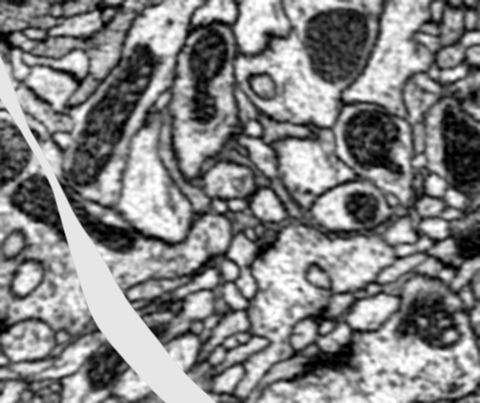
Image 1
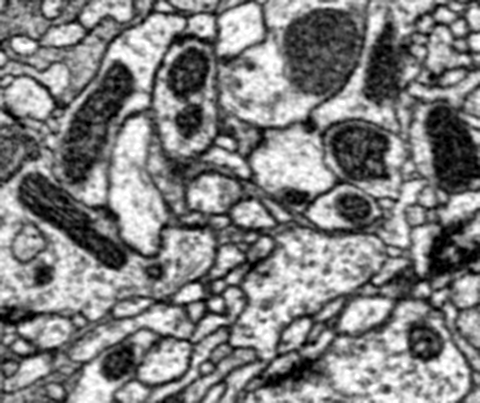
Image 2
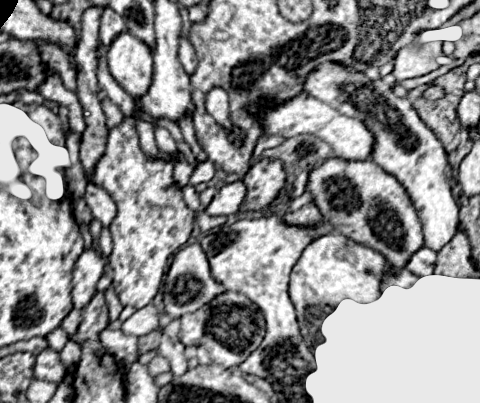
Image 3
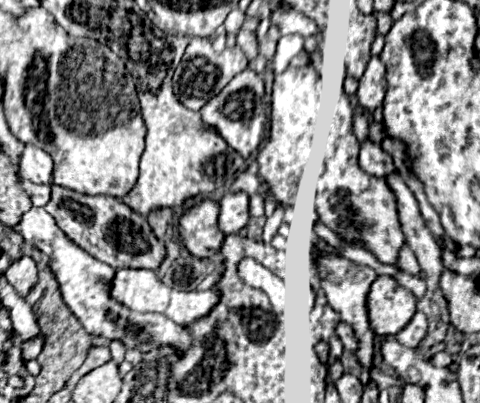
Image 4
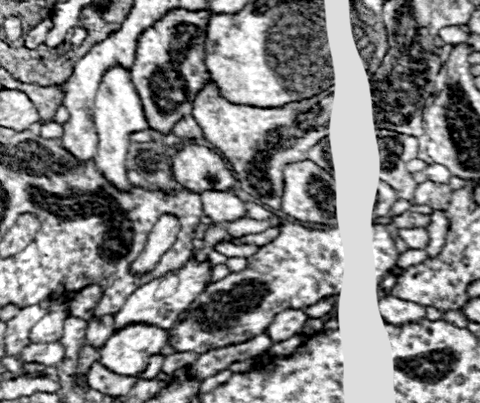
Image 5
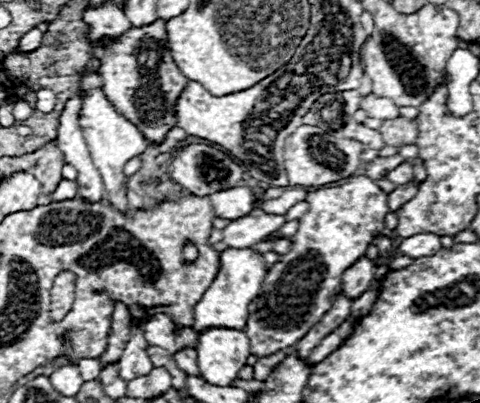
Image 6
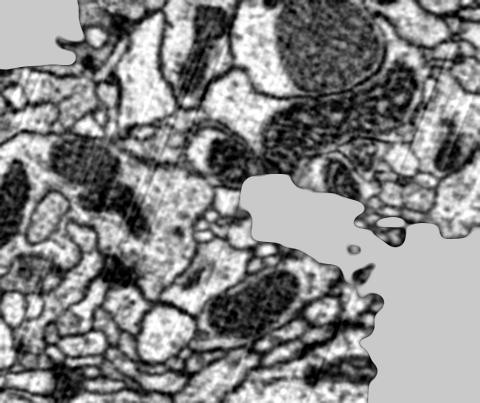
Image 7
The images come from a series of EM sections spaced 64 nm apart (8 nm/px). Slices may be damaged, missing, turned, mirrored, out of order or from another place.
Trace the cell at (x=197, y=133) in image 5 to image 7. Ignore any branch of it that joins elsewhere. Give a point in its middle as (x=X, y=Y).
(x=183, y=121)

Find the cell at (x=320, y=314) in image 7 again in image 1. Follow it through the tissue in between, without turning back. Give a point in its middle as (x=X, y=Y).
(x=305, y=334)

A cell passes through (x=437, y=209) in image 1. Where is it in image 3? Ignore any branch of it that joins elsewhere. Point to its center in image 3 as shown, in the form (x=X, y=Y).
(x=146, y=343)

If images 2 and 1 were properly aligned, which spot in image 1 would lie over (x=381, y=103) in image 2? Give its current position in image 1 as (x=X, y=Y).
(x=394, y=93)

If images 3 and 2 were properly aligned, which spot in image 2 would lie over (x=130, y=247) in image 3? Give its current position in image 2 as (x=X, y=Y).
(x=334, y=277)

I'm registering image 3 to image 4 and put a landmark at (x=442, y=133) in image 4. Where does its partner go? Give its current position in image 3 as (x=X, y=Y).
(x=32, y=210)

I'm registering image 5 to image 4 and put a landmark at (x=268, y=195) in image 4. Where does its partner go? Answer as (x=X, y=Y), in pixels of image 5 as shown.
(x=250, y=240)

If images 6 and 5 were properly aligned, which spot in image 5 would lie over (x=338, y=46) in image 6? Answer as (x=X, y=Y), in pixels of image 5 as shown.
(x=408, y=95)

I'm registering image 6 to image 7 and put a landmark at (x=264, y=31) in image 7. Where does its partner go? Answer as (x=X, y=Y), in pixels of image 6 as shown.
(x=202, y=33)

